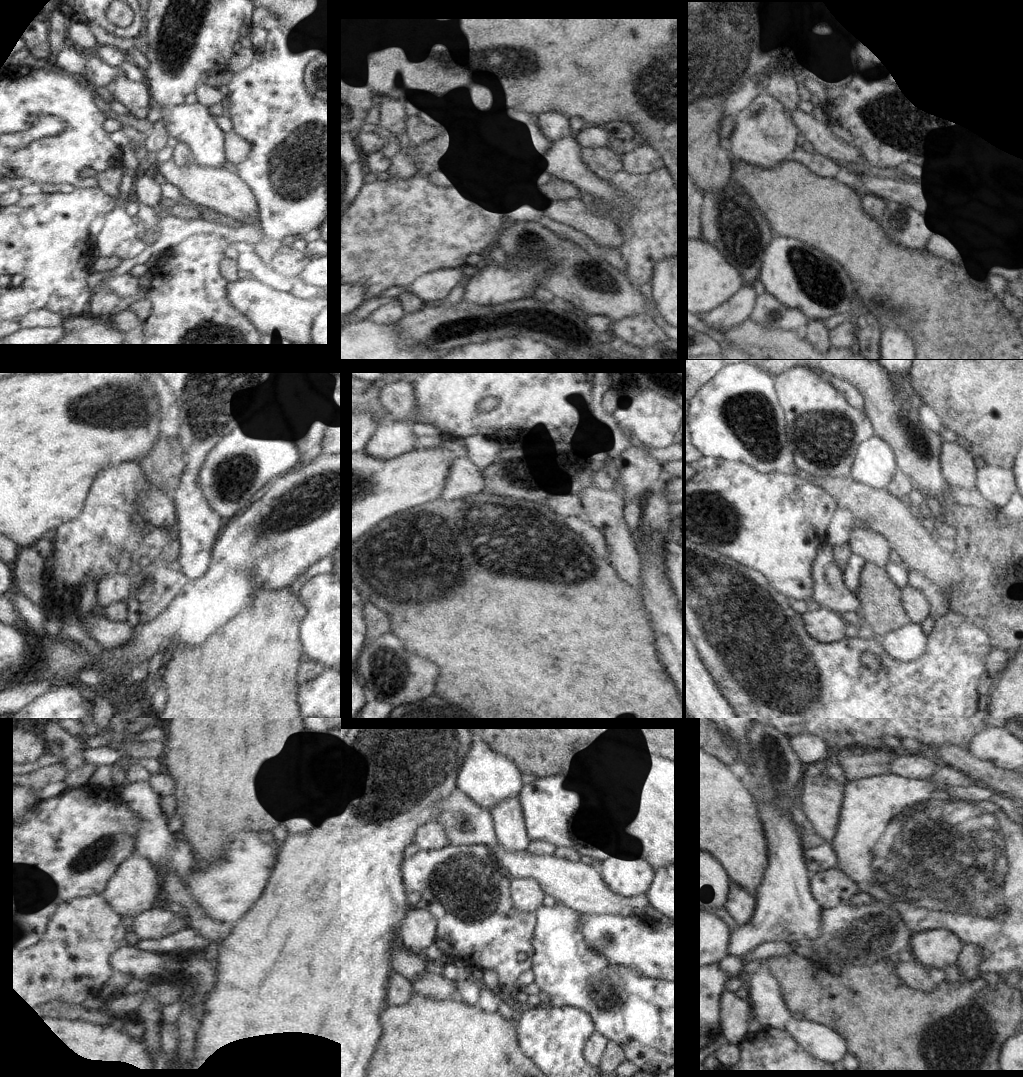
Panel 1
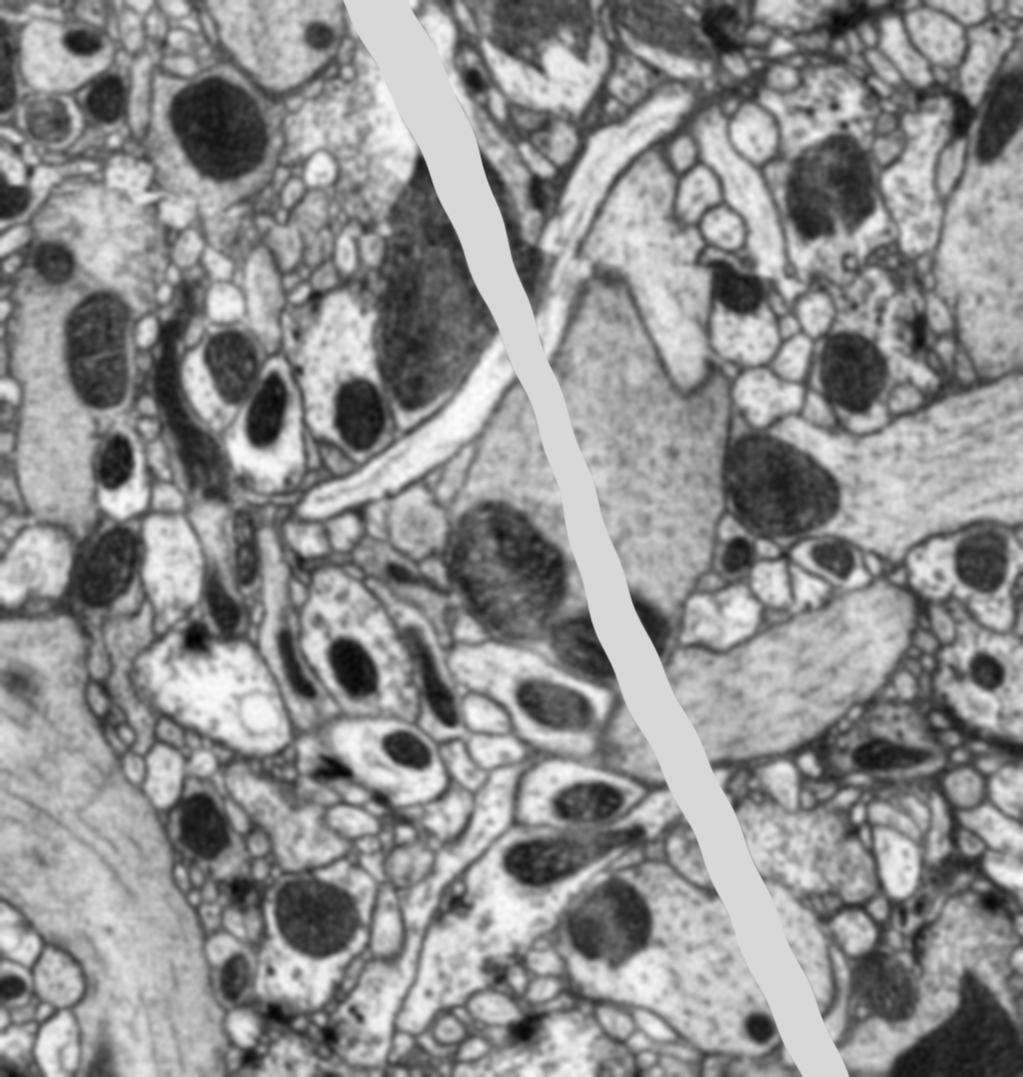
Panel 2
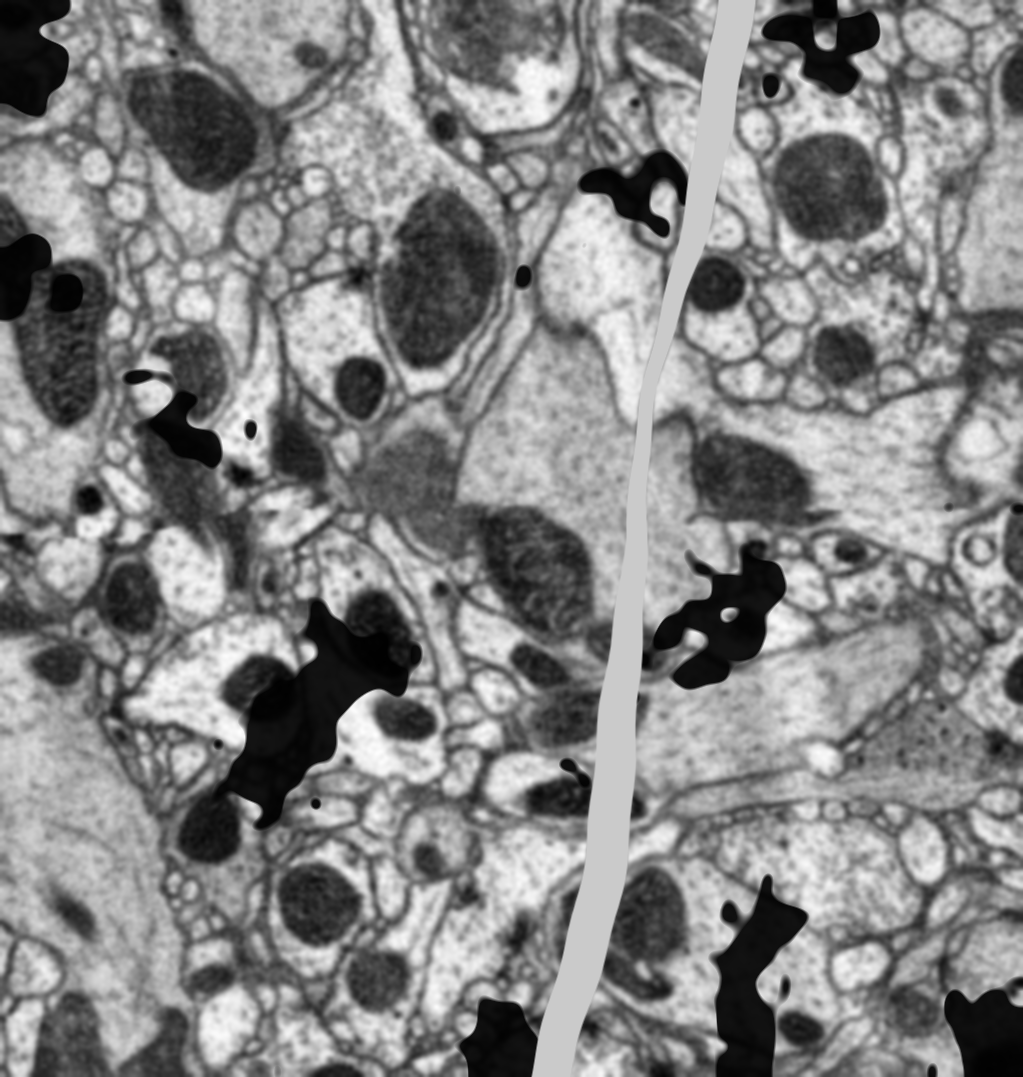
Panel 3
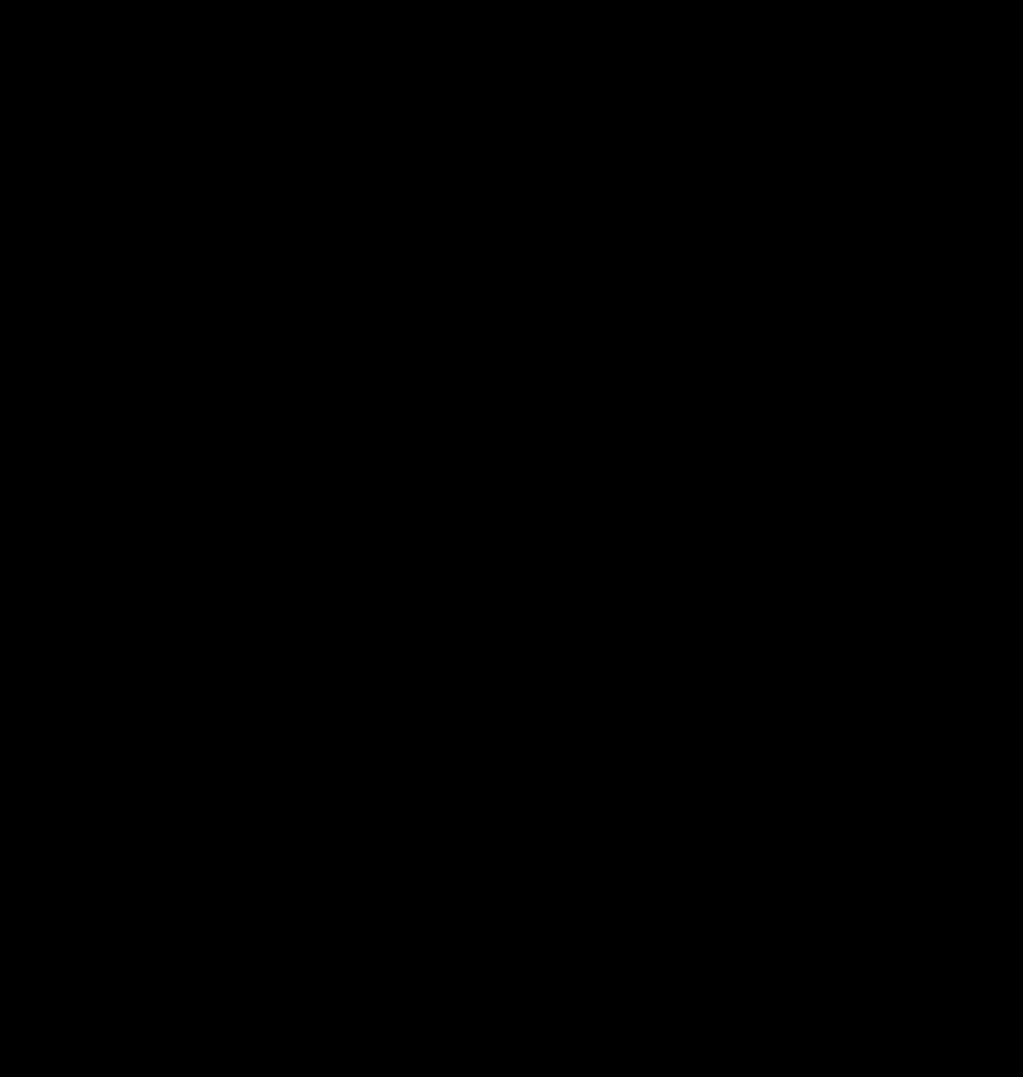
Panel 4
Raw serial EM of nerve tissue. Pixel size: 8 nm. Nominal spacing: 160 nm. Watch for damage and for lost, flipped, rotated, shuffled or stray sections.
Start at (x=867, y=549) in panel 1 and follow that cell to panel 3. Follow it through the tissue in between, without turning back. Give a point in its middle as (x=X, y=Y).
(x=258, y=231)

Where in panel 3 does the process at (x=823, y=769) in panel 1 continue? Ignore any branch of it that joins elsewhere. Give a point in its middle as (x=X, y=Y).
(x=531, y=168)

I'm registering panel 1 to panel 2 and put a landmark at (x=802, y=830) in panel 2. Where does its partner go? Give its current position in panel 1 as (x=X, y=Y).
(x=98, y=589)

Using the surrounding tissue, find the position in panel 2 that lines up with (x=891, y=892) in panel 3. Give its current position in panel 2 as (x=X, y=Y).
(x=867, y=871)

